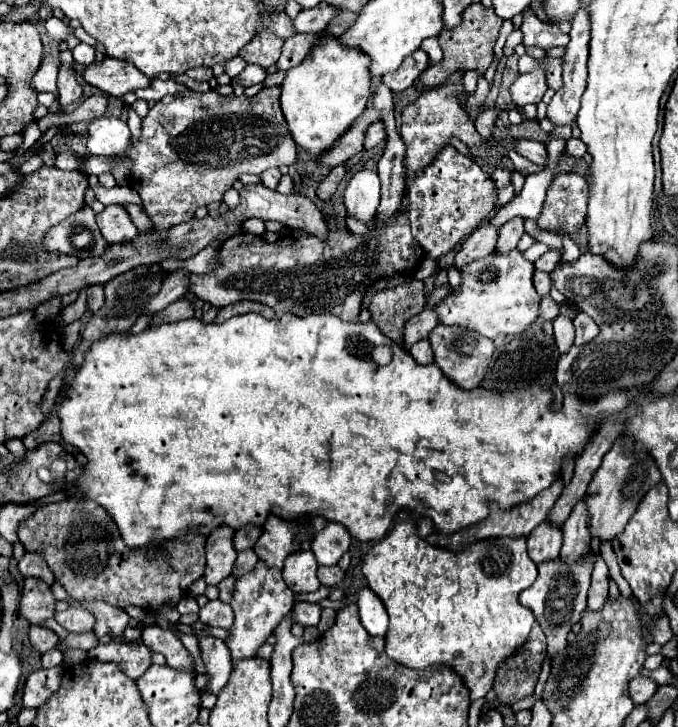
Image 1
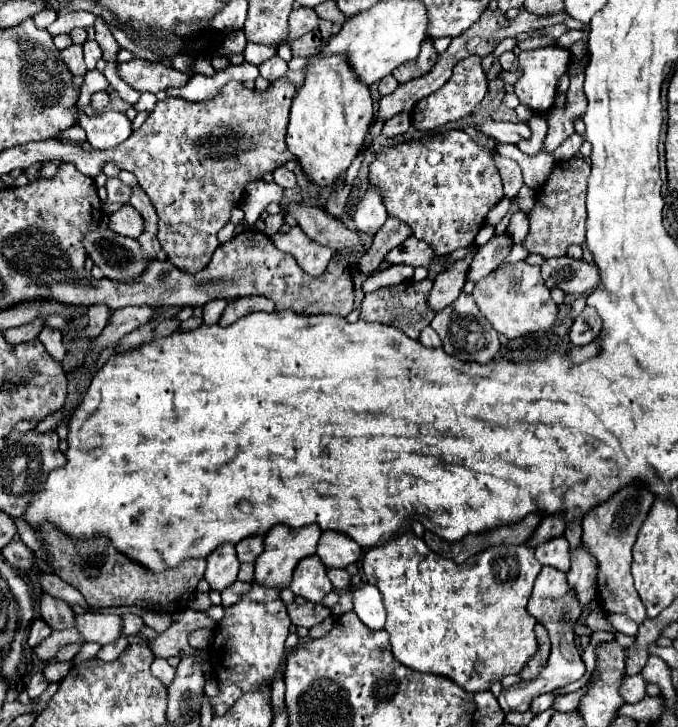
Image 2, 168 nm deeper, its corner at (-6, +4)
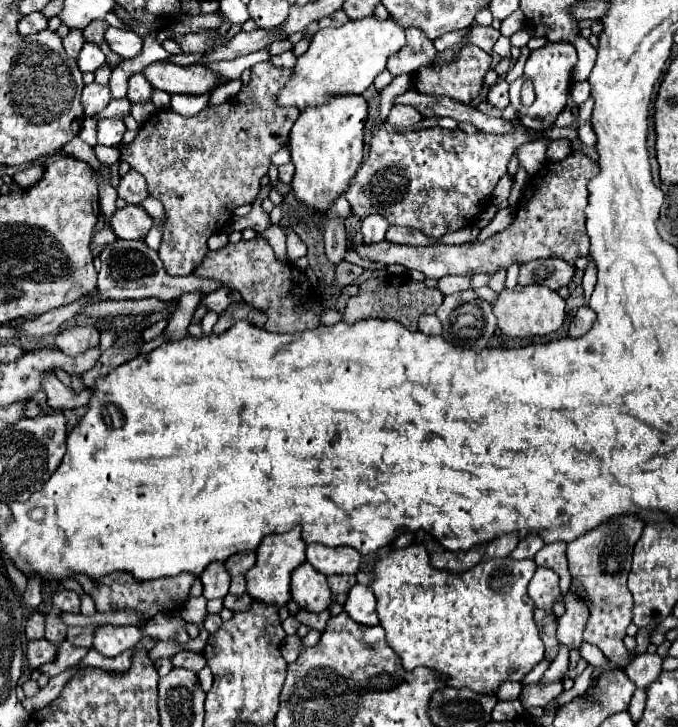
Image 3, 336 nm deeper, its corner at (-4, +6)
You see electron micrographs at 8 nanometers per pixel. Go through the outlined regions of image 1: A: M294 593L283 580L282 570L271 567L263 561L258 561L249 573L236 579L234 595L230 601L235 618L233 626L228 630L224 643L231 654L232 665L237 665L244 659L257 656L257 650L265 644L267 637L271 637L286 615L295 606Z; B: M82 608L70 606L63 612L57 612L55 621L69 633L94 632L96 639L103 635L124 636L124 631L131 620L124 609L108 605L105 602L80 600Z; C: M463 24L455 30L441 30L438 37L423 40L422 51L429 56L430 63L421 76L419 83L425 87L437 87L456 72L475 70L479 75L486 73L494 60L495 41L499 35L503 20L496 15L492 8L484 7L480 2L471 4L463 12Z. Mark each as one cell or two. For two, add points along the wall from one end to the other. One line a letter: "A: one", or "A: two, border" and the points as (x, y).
A: one
B: two, border (82, 608), (89, 610), (95, 618), (94, 631)
C: two, border (438, 37), (442, 58), (429, 66)

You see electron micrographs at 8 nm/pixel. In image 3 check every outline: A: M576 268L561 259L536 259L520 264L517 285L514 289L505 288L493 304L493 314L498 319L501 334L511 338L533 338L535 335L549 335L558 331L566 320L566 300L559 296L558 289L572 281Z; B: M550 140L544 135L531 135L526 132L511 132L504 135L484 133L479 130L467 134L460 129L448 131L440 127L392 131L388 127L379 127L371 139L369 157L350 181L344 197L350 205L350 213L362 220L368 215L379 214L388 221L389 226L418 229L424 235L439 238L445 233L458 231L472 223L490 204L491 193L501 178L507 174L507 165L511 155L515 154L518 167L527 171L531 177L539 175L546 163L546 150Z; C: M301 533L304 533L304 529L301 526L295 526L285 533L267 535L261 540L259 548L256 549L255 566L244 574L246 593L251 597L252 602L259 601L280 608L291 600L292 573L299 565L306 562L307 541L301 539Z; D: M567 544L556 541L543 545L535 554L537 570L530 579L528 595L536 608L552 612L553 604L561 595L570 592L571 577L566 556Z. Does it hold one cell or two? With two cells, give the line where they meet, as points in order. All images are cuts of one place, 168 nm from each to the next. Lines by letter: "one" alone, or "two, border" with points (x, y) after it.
A: two, border (517, 284), (538, 283), (557, 290)
B: two, border (544, 138), (525, 142), (514, 153)
C: one
D: two, border (537, 566), (546, 566), (558, 576), (558, 586), (562, 594)

